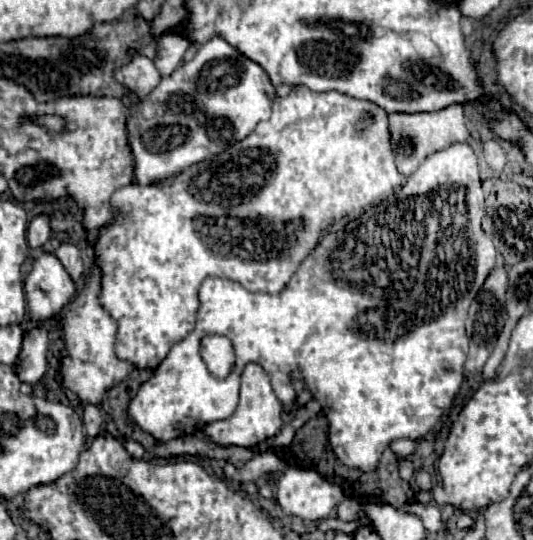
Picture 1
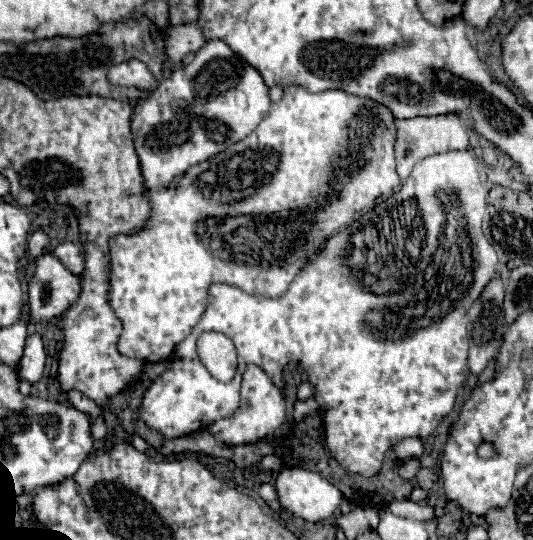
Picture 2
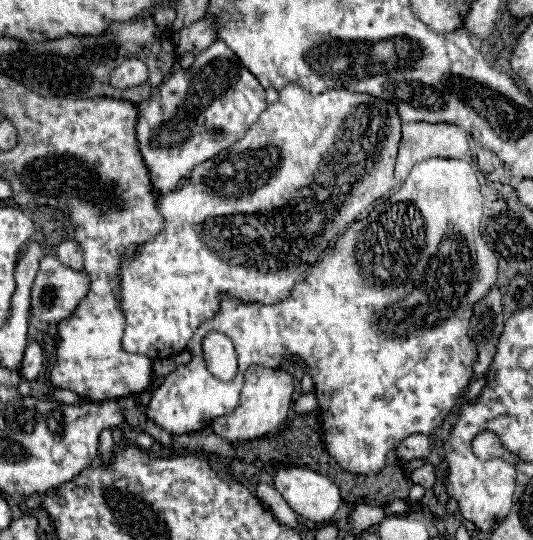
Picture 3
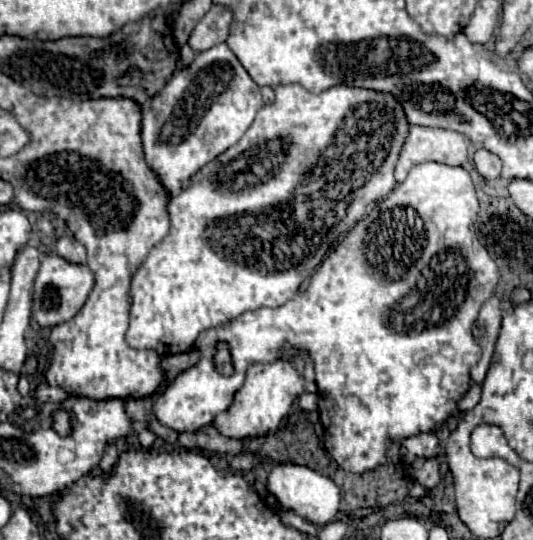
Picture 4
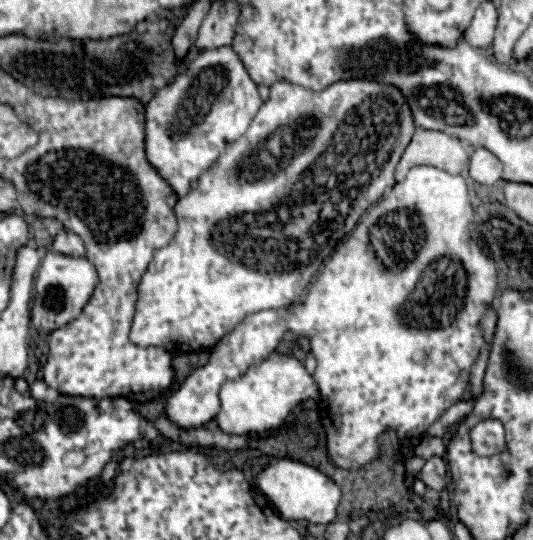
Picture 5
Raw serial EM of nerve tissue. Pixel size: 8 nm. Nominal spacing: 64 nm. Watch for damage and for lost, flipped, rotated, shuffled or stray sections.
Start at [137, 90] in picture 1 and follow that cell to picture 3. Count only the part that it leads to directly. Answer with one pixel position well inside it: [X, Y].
[132, 73]

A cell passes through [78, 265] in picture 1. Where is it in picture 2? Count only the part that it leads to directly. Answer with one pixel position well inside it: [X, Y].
[70, 255]

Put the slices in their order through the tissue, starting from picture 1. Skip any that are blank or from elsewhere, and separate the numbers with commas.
1, 2, 3, 4, 5

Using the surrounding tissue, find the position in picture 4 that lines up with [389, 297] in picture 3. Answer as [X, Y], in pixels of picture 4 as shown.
[389, 297]

